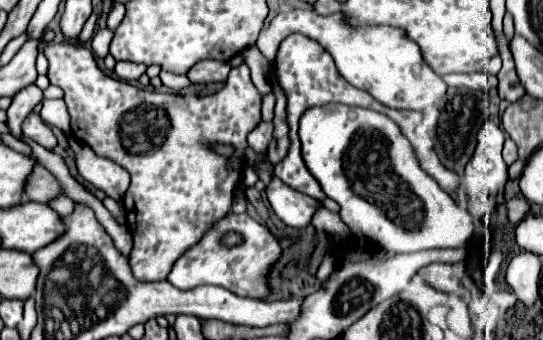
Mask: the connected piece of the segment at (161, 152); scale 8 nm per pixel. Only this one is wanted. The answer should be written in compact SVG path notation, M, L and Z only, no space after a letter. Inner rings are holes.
M60 42L46 44L44 56L48 58L48 80L54 86L64 90L64 102L68 106L68 114L72 118L72 134L86 142L98 156L110 158L112 162L126 168L132 176L130 188L122 198L126 208L126 226L134 236L134 248L130 254L130 266L138 280L154 282L166 280L174 260L190 244L196 244L206 228L210 228L216 220L224 218L230 212L230 204L234 198L234 190L240 182L242 172L242 152L248 146L246 136L260 122L260 94L250 80L250 70L246 64L232 68L226 80L226 86L206 98L198 96L178 96L178 94L162 94L152 90L140 90L122 80L106 76L92 56L92 52L78 42ZM154 138L164 138L162 144L154 146ZM204 138L220 138L226 144L234 144L238 152L234 152L234 160L222 160L222 156L214 156L202 148Z

